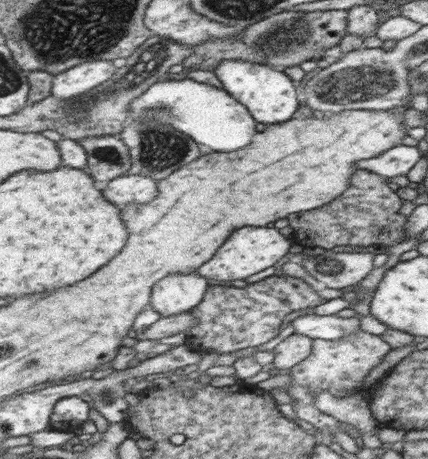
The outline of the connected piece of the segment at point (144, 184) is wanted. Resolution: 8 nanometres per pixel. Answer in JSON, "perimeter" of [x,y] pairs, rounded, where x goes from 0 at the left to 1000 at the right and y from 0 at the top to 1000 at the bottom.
{"perimeter":[[[290,381],[259,392],[241,414],[248,434],[292,451],[308,442],[346,442],[374,423],[369,397],[355,381]]]}

